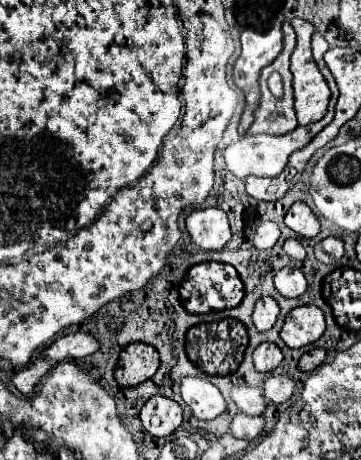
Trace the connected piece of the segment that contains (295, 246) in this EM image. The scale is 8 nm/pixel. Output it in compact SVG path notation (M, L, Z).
M289 238L289 240L285 240L285 244L283 244L283 250L287 252L287 256L291 256L291 258L295 258L295 260L299 260L299 262L303 262L305 260L305 248L301 246L301 242L299 240L295 240L295 238Z

